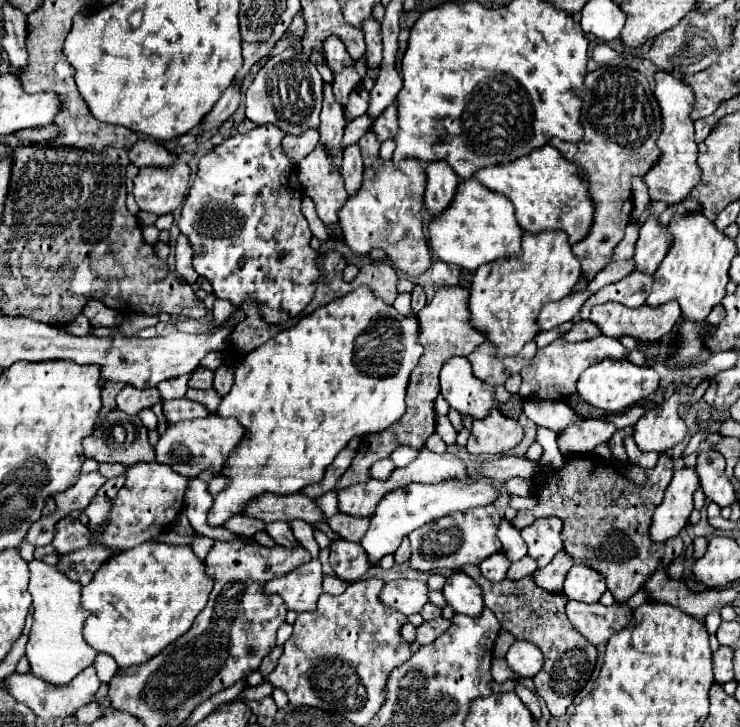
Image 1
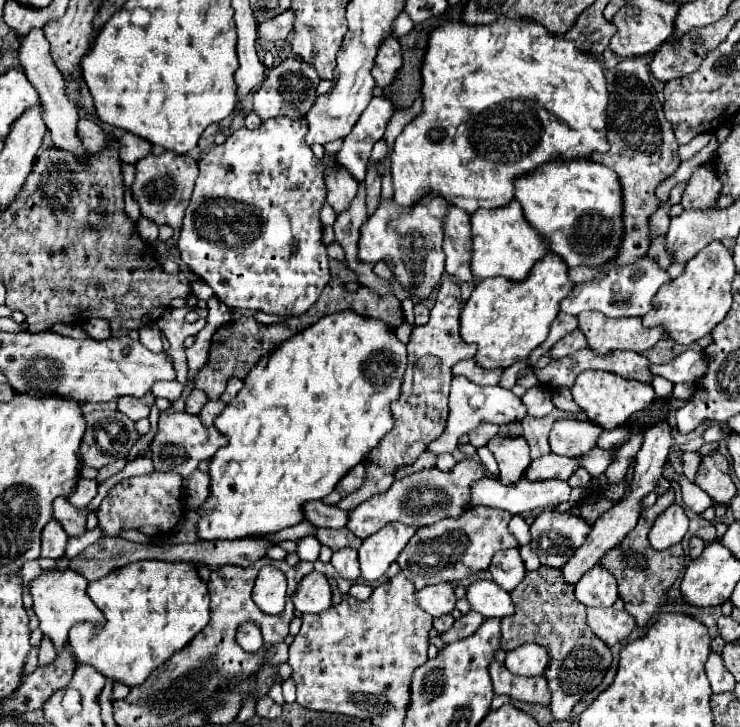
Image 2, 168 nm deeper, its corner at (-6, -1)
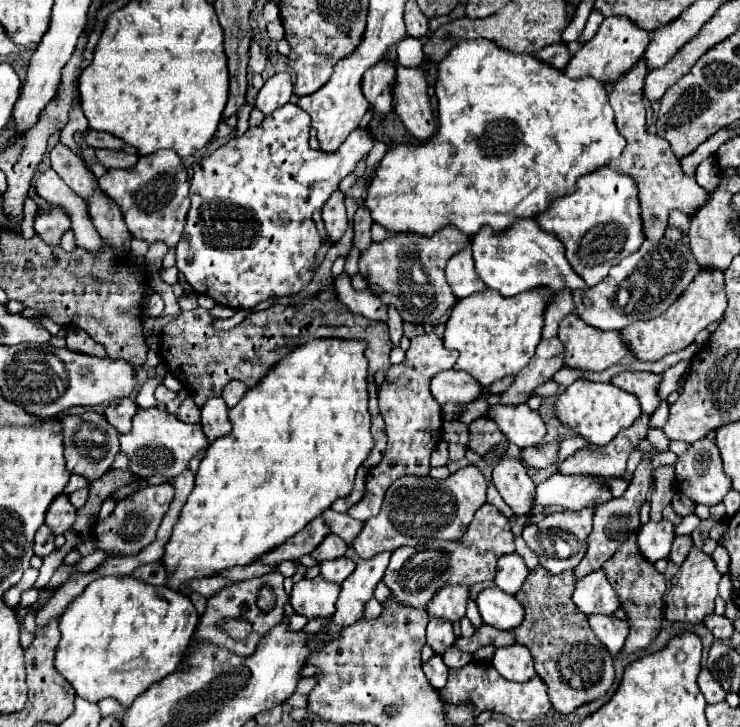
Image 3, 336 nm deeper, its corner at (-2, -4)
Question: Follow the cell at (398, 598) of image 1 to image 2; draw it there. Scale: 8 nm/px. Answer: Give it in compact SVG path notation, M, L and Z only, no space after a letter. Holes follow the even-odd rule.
M435 584L435 586L425 586L425 590L415 592L417 604L431 616L441 616L441 614L451 614L455 608L455 594L451 584Z

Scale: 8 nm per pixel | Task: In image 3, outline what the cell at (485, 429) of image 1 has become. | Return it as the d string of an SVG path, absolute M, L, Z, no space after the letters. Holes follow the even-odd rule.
M503 459L493 471L493 485L515 515L531 515L535 483L519 459Z

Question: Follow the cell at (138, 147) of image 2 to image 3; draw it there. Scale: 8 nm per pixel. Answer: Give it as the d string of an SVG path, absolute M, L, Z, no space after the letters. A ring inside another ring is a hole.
M89 129L83 139L93 149L121 149L123 147L123 141L119 141L117 137L109 135L105 131L93 131L93 129Z

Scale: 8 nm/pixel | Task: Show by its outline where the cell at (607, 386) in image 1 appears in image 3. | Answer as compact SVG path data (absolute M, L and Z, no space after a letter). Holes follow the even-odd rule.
M579 379L557 397L555 415L565 427L573 429L591 445L601 447L613 441L621 429L627 429L629 425L633 425L633 421L641 415L641 407L637 397L633 397L631 393L625 393L623 389L617 389L611 383L591 383L591 381Z

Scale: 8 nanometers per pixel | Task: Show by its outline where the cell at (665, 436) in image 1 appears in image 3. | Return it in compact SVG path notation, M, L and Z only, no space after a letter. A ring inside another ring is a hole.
M645 455L643 463L639 463L637 471L635 471L635 477L631 479L627 491L623 497L619 499L611 499L609 503L603 503L595 509L595 517L593 517L593 531L587 539L589 547L587 547L587 555L583 557L583 561L579 563L579 567L575 569L575 577L581 579L585 575L589 575L591 571L597 571L603 567L603 563L613 557L613 553L619 549L619 545L631 535L631 531L637 531L639 529L639 509L641 505L645 503L645 495L649 491L653 483L653 477L651 477L651 465L649 465L649 455Z

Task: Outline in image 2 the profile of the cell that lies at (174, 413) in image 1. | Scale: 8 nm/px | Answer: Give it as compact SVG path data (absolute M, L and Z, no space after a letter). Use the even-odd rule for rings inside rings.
M209 400L209 402L201 408L201 412L199 412L199 418L201 418L203 426L213 426L217 414L221 414L223 408L225 408L225 404L223 404L221 400L215 400L215 402Z

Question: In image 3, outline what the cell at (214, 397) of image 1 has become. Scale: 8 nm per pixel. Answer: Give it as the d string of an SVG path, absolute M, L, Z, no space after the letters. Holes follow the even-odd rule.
M187 397L187 399L179 405L175 417L179 417L179 419L185 421L185 423L199 423L199 411L201 411L201 409L193 403L193 399Z

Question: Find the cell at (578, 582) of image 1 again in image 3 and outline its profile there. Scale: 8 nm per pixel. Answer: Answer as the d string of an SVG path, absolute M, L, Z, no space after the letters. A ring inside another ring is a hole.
M603 569L589 573L587 577L577 581L575 593L573 593L573 603L587 615L591 613L601 613L601 615L613 615L619 607L621 601L607 581Z

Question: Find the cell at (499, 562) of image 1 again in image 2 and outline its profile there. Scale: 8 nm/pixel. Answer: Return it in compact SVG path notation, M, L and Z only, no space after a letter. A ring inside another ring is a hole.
M517 548L499 550L493 556L489 572L493 576L493 582L497 582L503 590L511 592L523 580L523 576L525 576L525 566L521 562L519 550Z

